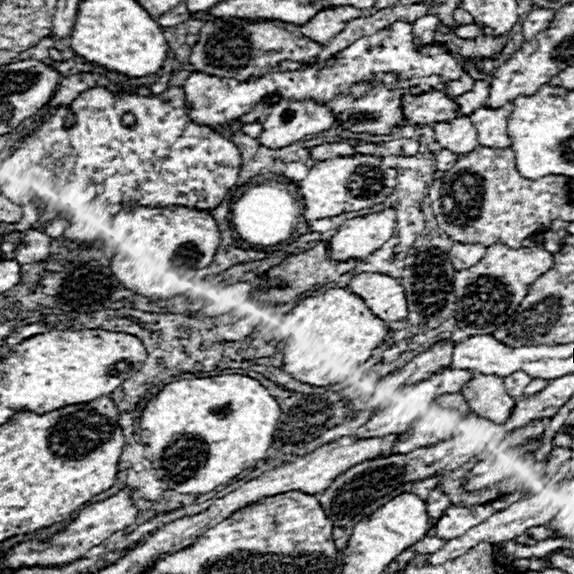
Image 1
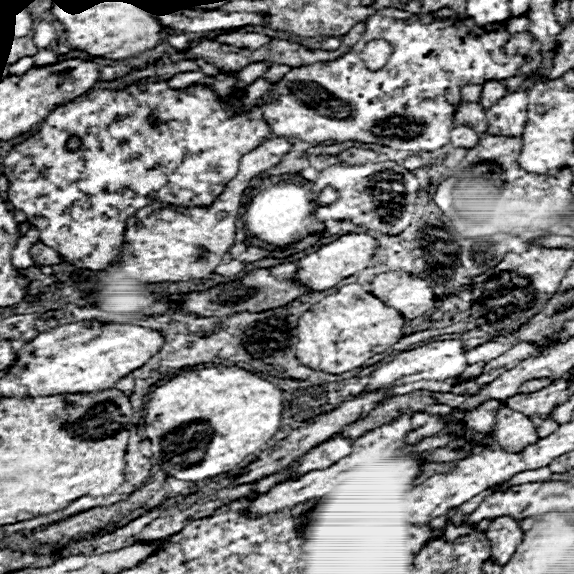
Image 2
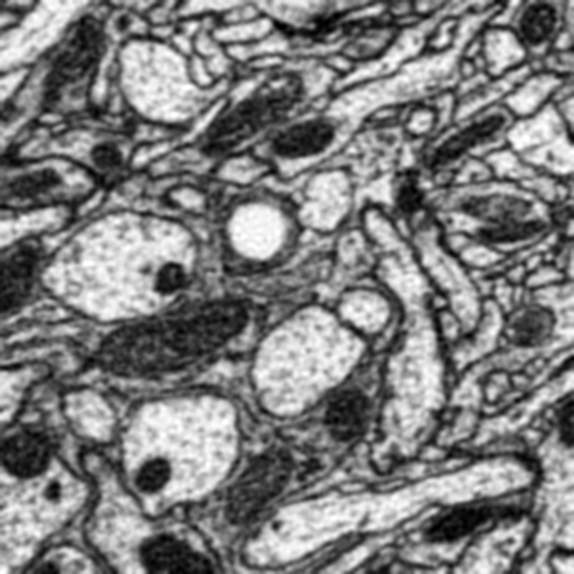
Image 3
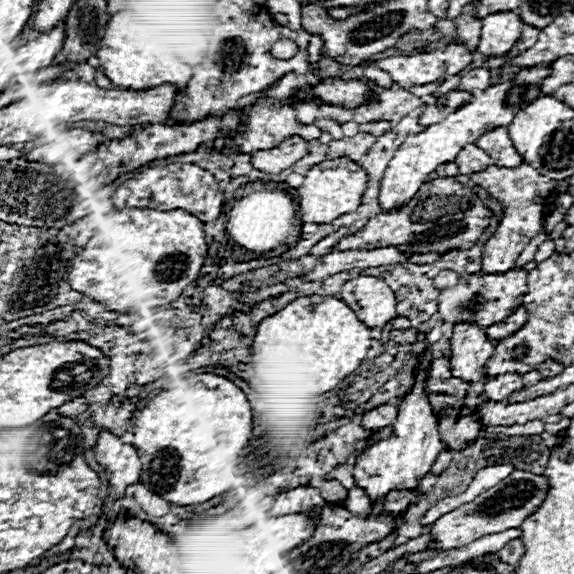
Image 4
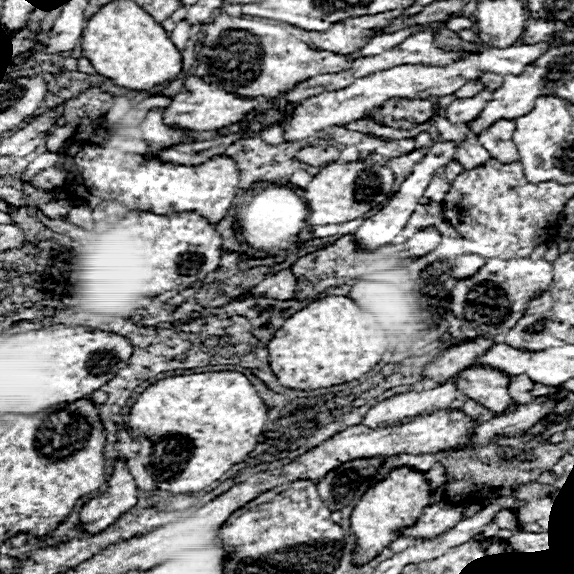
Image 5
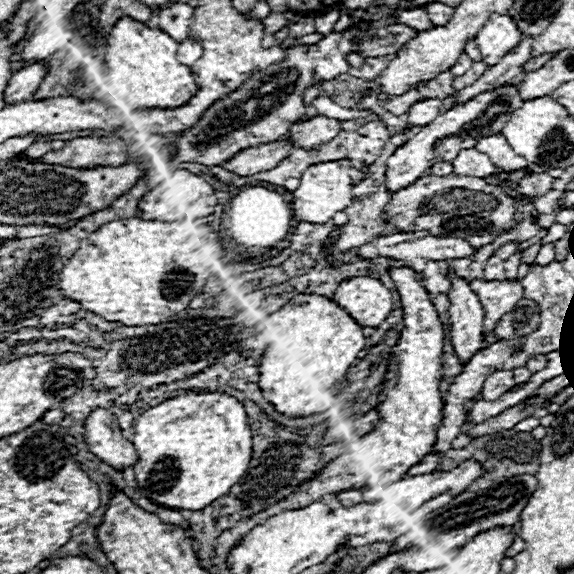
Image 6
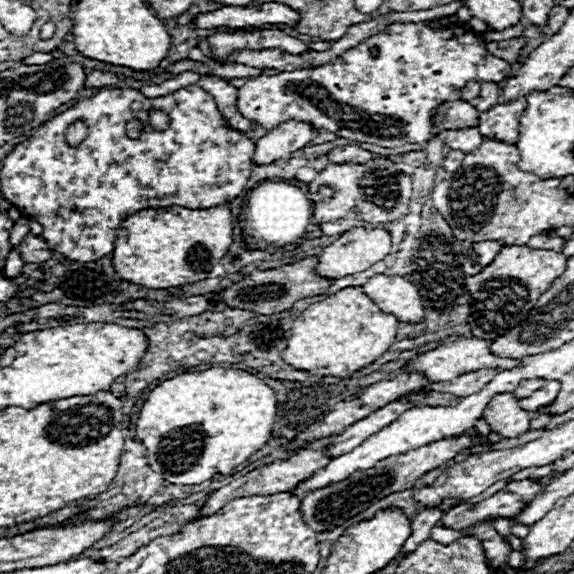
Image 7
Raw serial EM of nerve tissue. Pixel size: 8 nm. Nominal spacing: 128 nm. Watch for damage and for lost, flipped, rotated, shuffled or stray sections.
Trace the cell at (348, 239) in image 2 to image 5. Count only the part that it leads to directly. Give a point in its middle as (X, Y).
(382, 229)

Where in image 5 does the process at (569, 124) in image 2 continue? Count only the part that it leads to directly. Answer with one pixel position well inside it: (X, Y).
(544, 135)

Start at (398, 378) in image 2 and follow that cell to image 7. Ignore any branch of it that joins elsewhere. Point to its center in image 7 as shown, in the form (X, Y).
(446, 363)

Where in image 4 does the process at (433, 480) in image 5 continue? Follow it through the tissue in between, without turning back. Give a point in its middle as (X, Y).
(468, 429)

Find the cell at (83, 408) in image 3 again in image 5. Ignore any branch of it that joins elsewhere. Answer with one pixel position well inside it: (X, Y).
(98, 515)

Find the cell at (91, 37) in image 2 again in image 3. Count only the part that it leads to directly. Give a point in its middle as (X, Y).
(154, 78)

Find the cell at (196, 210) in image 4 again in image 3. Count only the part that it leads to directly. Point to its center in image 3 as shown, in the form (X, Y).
(189, 199)

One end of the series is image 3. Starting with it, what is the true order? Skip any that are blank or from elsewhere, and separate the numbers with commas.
3, 6, 4, 5, 1, 7, 2

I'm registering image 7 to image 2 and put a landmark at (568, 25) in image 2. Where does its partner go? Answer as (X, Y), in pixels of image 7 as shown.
(568, 25)

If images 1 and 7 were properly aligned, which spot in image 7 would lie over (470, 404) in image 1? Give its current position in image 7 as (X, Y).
(478, 408)

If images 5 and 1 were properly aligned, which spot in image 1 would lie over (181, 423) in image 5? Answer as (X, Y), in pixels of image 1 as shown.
(188, 428)

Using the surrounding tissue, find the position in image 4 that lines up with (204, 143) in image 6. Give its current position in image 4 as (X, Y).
(206, 145)

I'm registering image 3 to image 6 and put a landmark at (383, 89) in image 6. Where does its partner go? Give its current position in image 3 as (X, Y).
(388, 96)

